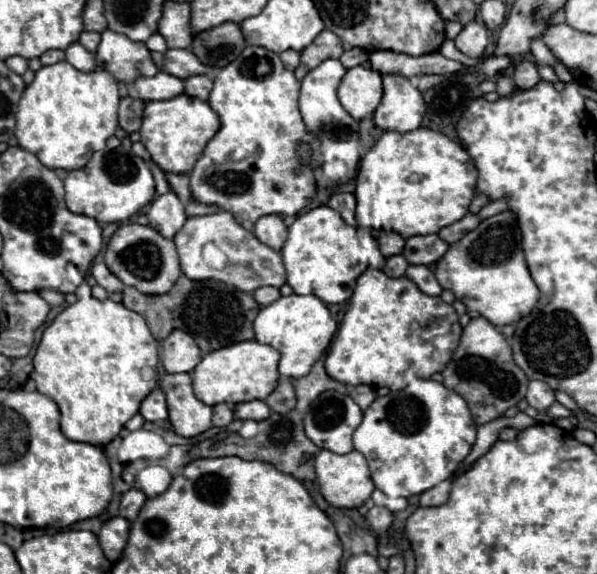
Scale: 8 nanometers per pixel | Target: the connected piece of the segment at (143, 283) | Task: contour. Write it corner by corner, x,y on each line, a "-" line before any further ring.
126,223
116,229
106,249
106,265
124,285
132,285
146,295
162,295
170,291
180,277
180,261
174,241
158,235
158,231
148,225
138,223

